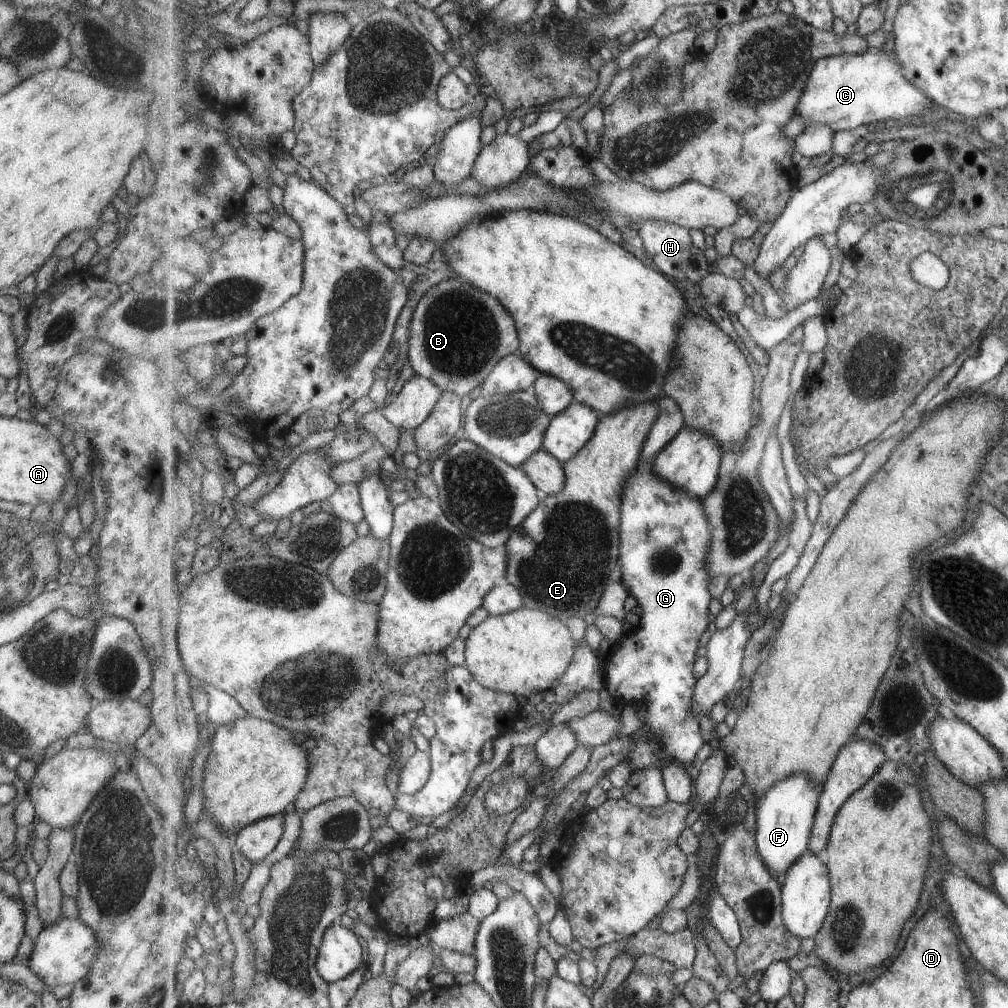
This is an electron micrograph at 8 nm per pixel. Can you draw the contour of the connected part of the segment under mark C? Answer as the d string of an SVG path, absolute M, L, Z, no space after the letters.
M871 48L865 54L834 55L817 62L808 89L801 96L798 114L809 127L814 123L829 124L835 133L878 121L904 122L925 113L935 102L919 90L904 74L904 67L893 53Z

